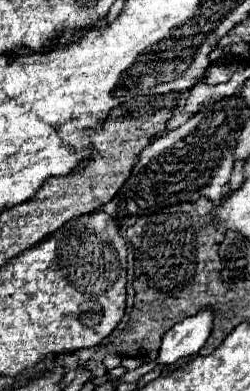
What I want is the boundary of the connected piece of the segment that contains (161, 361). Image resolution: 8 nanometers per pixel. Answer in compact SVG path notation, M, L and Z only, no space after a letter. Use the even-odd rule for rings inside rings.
M201 311L199 315L177 323L165 333L165 339L161 341L157 365L173 365L183 357L199 353L211 333L211 327L213 311Z

